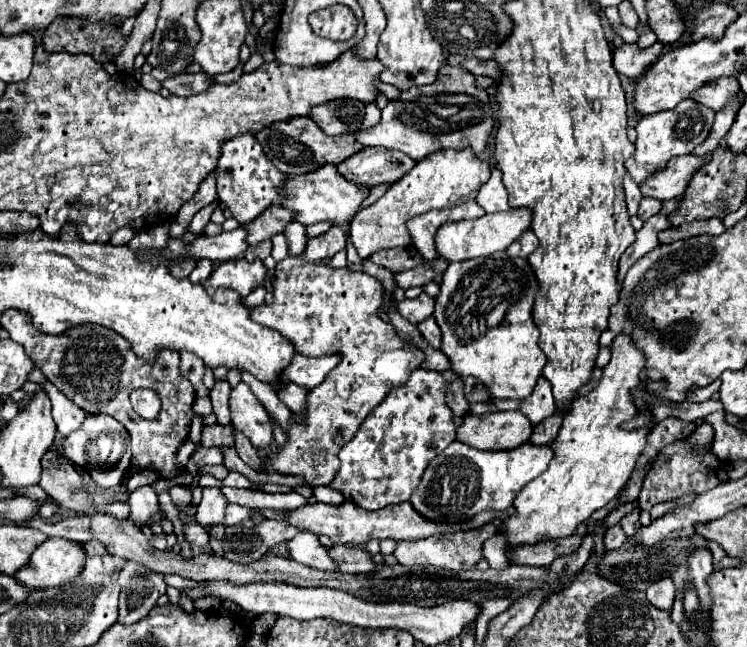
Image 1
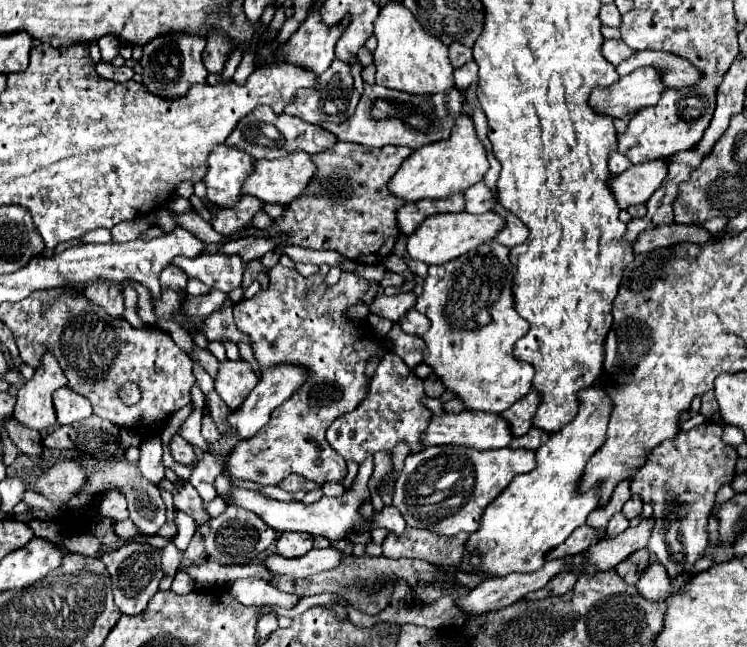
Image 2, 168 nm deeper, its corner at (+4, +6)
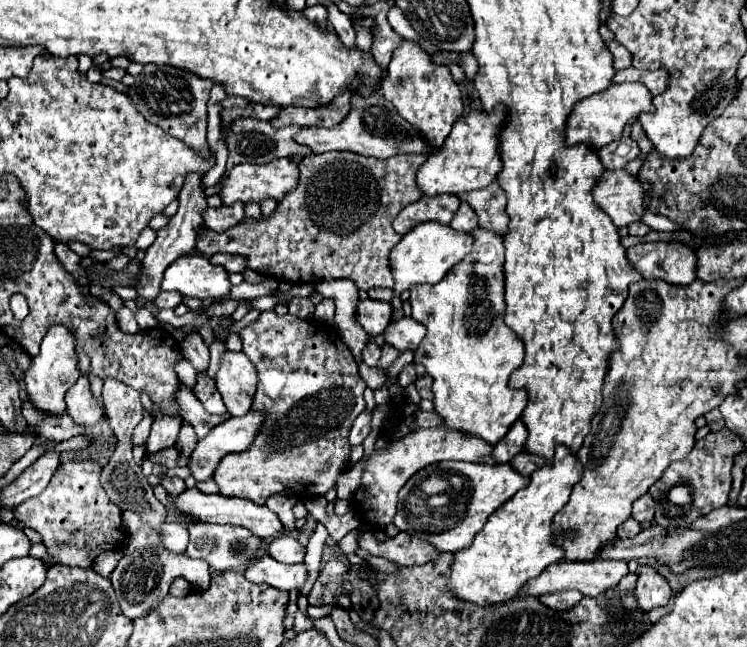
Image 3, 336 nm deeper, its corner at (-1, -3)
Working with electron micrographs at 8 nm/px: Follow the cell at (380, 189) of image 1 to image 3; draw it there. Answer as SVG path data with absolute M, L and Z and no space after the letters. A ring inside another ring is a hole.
M239 255L227 257L227 261L223 265L225 265L225 269L229 269L229 273L243 273L245 271L245 259L241 259Z

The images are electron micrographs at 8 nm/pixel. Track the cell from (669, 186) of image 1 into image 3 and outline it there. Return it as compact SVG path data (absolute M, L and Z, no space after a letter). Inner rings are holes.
M605 169L593 187L593 199L617 227L627 227L633 221L641 221L645 203L649 203L639 179L633 179L623 169Z

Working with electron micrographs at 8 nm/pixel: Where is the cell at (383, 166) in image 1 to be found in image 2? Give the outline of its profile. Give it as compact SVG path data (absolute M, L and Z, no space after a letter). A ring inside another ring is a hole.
M338 142L334 148L324 150L320 154L314 154L312 160L316 162L318 170L312 180L312 184L306 188L306 192L296 198L292 204L286 206L284 216L274 220L274 226L266 232L270 236L276 236L278 232L286 232L290 238L282 244L296 244L302 248L312 250L336 250L344 258L360 262L360 264L380 264L388 254L392 254L392 248L398 240L398 224L396 224L396 212L404 204L400 198L390 196L386 184L390 176L400 168L400 164L410 156L410 148L368 148L352 142Z

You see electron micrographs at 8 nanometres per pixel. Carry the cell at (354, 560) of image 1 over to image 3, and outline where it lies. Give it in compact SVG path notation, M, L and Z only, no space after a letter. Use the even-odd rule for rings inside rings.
M263 555L257 557L257 561L245 569L245 577L251 583L267 583L277 589L301 589L307 581L307 569L303 563L297 565L285 565L279 561L273 561L273 557Z

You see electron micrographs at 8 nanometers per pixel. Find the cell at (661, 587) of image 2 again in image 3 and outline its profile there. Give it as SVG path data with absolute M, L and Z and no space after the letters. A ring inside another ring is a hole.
M643 565L639 567L639 579L635 587L637 605L641 605L641 611L651 611L655 607L667 605L671 599L671 587L665 577L661 577L653 567Z

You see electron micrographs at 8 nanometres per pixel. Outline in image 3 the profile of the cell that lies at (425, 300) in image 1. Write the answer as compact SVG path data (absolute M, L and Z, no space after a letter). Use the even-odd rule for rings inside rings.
M365 299L365 301L359 301L357 303L355 317L357 317L359 325L367 331L369 337L377 337L389 325L391 313L393 313L393 305L391 303Z

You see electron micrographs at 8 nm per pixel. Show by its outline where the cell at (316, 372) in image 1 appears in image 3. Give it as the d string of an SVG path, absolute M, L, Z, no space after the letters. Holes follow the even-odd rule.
M249 411L245 417L231 417L217 425L205 439L199 439L195 451L191 451L189 469L193 477L197 481L207 481L213 477L213 469L217 469L221 457L249 449L259 433L261 421L261 413Z

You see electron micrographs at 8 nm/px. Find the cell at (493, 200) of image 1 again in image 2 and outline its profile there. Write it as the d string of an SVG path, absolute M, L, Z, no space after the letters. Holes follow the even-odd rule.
M478 182L470 186L464 192L464 198L466 198L466 212L470 214L484 214L492 210L492 206L496 204L496 192L488 188L486 182Z

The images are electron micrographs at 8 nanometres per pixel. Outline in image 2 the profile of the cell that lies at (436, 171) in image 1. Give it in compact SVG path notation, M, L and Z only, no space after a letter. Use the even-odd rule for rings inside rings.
M460 116L454 124L452 136L448 140L426 144L424 148L414 150L402 164L402 168L390 178L388 190L404 202L418 202L424 198L448 198L456 192L464 192L464 188L480 182L488 170L488 160L482 142L476 136L474 124L468 116Z

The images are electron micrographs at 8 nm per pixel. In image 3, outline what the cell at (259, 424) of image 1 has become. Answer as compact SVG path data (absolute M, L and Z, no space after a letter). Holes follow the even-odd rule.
M225 351L219 371L215 373L217 391L223 397L227 411L235 417L245 415L253 403L253 389L257 387L255 365L245 353Z

